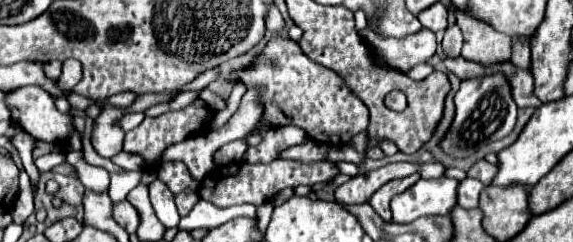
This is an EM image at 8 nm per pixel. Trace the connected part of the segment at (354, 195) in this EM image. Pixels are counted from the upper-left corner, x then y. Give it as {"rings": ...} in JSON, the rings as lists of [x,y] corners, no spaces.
{"rings":[[[387,163],[379,169],[351,177],[349,181],[345,181],[343,185],[339,185],[335,189],[335,197],[337,197],[337,201],[341,201],[345,205],[361,205],[361,203],[367,203],[369,197],[387,181],[397,179],[397,177],[407,177],[407,175],[419,173],[419,171],[421,171],[421,167],[415,163]]]}

